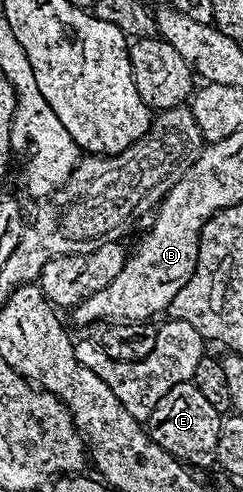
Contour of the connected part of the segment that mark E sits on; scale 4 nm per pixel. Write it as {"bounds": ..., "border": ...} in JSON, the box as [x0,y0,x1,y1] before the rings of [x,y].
{"bounds":[145,381,223,467],"border":[[[189,381],[169,388],[169,392],[165,392],[161,400],[157,400],[157,408],[153,408],[153,412],[147,417],[145,429],[156,444],[165,448],[165,452],[188,467],[214,467],[217,436],[221,436],[223,419],[221,411],[213,408],[209,400],[205,400],[205,395],[195,387],[194,381]]]}

